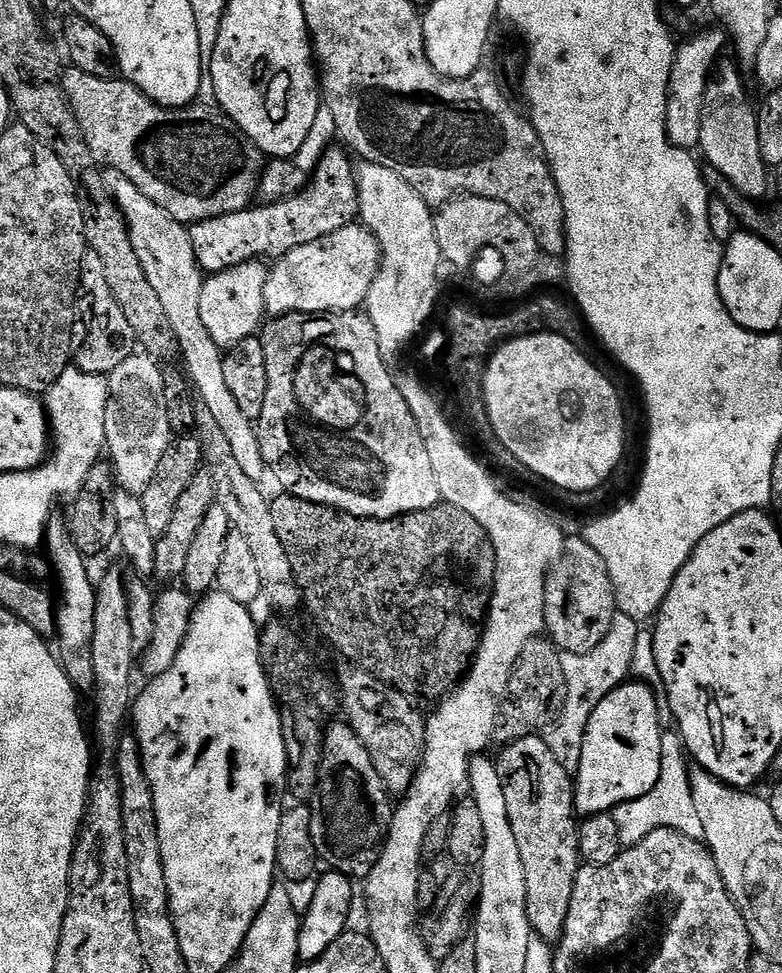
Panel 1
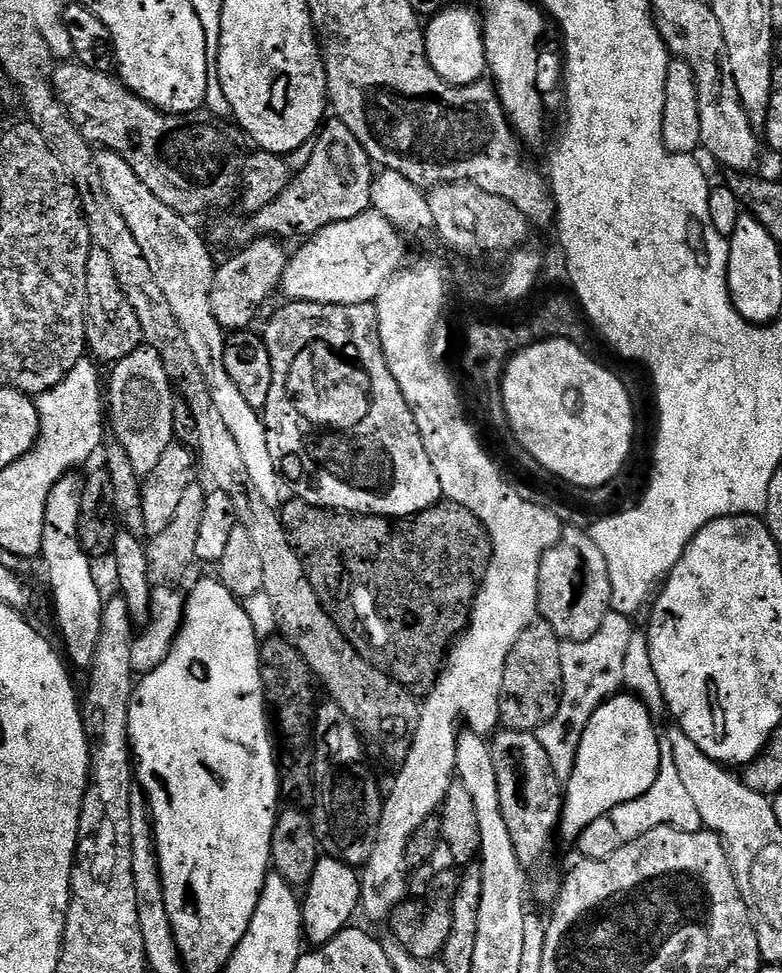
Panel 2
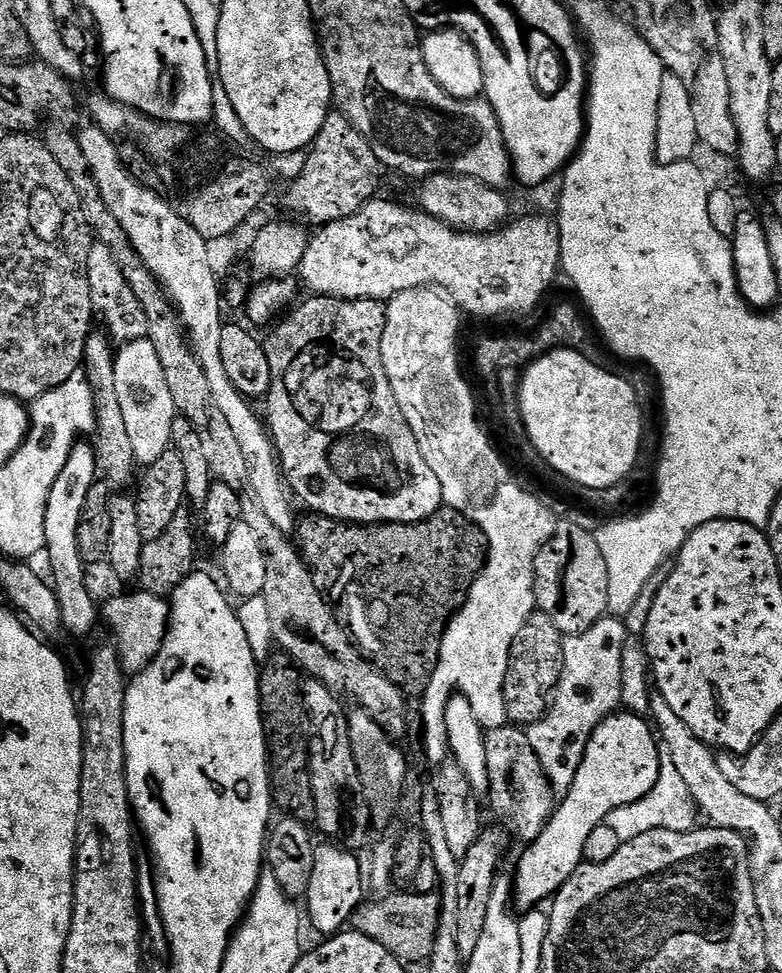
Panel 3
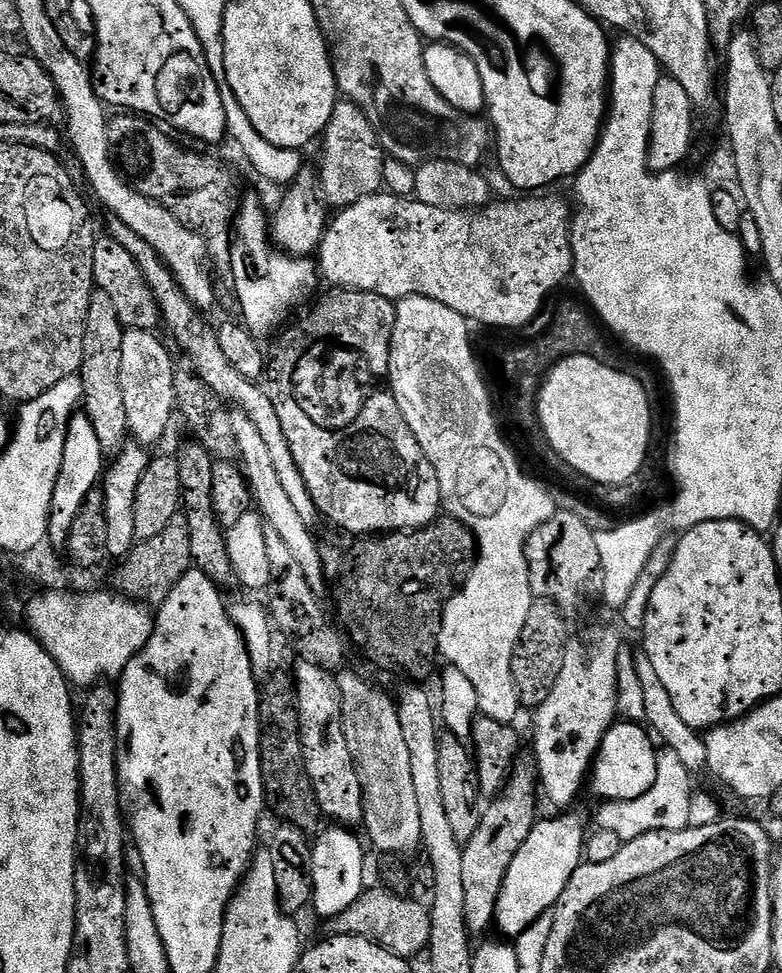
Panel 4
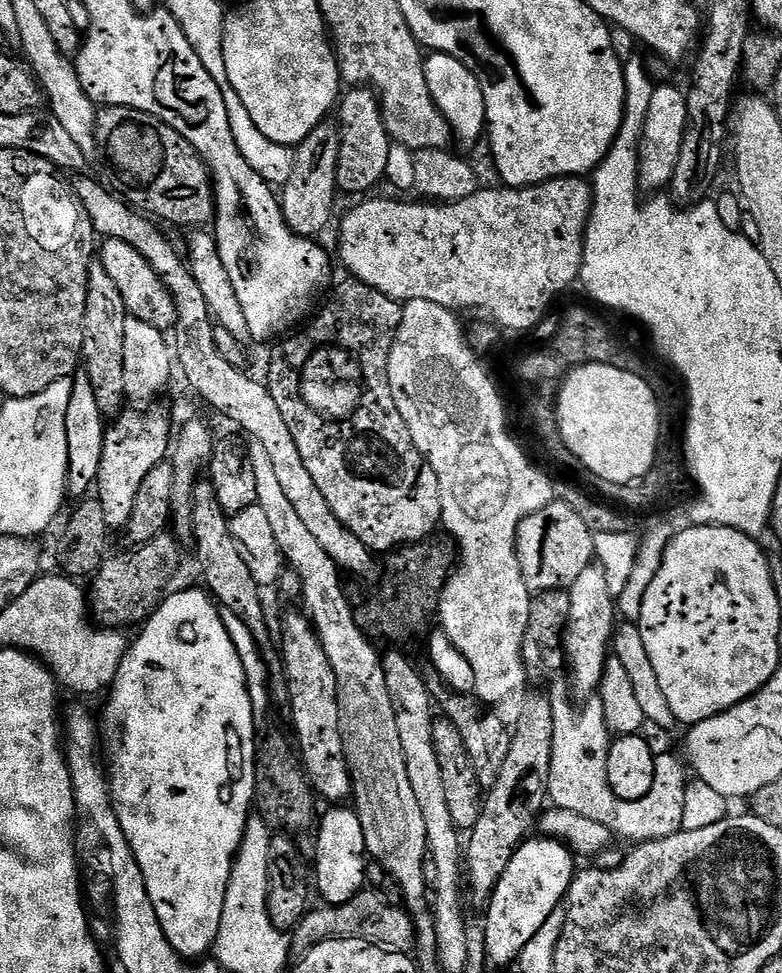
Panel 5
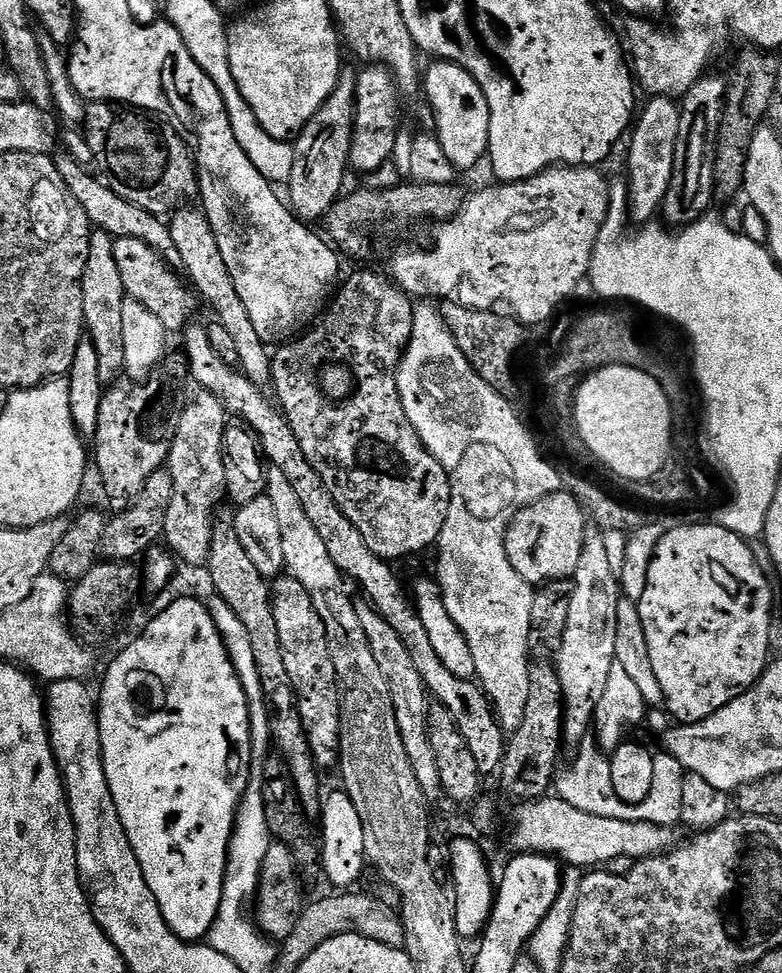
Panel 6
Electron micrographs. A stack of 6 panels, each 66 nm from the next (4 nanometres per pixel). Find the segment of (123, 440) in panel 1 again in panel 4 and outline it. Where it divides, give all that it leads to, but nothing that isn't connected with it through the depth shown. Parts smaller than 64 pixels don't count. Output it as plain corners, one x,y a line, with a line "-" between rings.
130,328
122,338
122,399
126,402
128,431
133,441
145,446
163,438
177,407
172,356
156,335
155,331

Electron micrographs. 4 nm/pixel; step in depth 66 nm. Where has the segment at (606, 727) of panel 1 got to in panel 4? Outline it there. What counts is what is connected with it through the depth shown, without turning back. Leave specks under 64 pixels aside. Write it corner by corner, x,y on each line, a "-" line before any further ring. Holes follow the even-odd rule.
614,723
602,738
600,749
591,765
590,788
592,784
593,794
601,796
599,799
604,802
642,798
642,794
654,786
658,774
658,748
654,740
652,745
651,739
653,737
639,723
-
570,814
556,815
553,820
537,819
530,830
530,838
522,842
522,850
518,850
514,862
510,862
502,894
498,894
494,921
495,931
500,931
501,937
521,936
534,922
549,915
562,898
566,882
570,882
574,874
577,865
572,861
572,832
579,830
580,820
576,816
566,816

